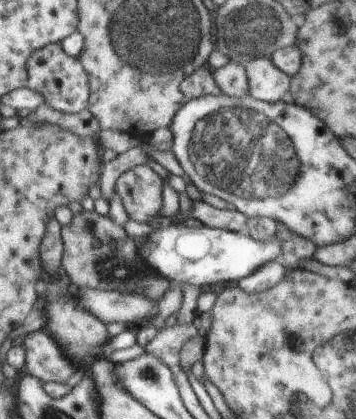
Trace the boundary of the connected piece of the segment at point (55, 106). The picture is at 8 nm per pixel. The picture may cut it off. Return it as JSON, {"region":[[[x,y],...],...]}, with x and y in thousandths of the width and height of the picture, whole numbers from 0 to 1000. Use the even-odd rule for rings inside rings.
{"region":[[[166,103],[138,105],[96,119],[90,134],[79,138],[76,160],[76,208],[118,229],[124,234],[121,246],[135,248],[146,263],[208,272],[242,260],[250,248],[247,229],[253,229],[242,172],[230,167],[213,136],[185,129]]]}

